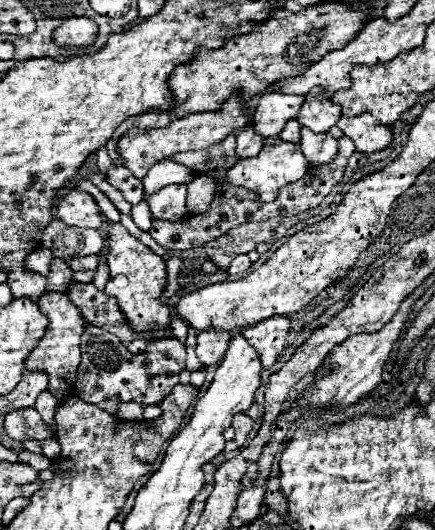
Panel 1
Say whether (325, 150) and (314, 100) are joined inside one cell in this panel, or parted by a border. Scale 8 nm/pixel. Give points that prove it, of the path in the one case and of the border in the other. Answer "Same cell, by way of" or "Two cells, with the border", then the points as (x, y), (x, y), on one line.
Two cells, with the border (301, 127), (309, 128), (310, 130), (312, 130), (312, 132), (317, 133), (328, 132)

